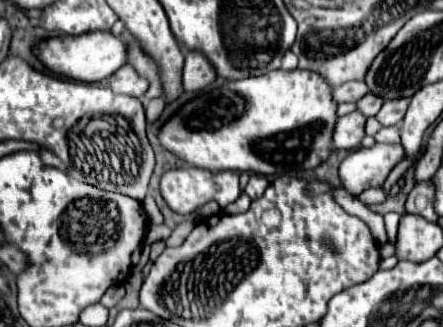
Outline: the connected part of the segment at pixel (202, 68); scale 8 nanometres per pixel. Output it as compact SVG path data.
M190 51L186 55L182 79L184 79L186 91L200 91L200 89L204 89L204 87L208 87L210 83L216 81L216 73L202 53Z

